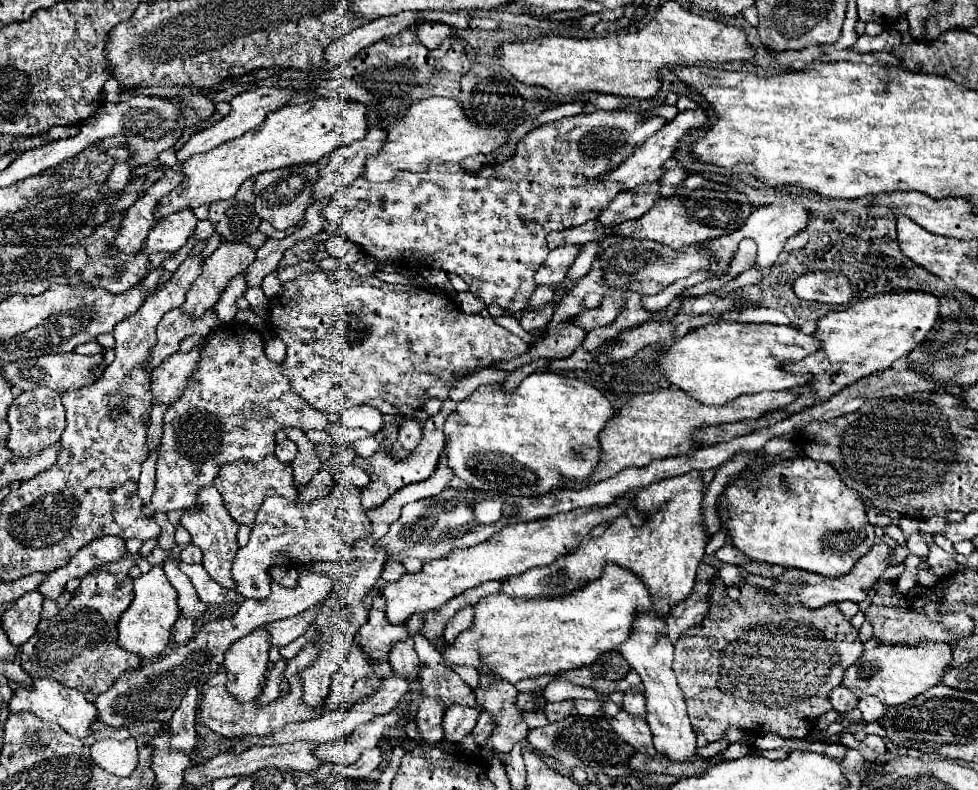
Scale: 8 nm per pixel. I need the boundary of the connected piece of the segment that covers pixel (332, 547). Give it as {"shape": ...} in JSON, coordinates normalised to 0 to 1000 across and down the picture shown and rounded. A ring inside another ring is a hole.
{"shape":[[[339,611],[335,619],[333,629],[321,632],[315,639],[307,639],[307,634],[294,634],[290,629],[274,629],[270,632],[268,642],[262,649],[262,659],[258,667],[256,687],[252,692],[245,692],[239,715],[237,715],[237,730],[241,735],[241,748],[247,756],[258,756],[258,758],[268,758],[276,752],[277,733],[274,720],[278,715],[290,715],[290,718],[309,718],[313,713],[323,713],[323,710],[352,710],[358,713],[362,710],[362,687],[368,682],[378,680],[378,657],[374,652],[376,647],[370,642],[370,616],[364,614],[350,614],[350,611]]]}

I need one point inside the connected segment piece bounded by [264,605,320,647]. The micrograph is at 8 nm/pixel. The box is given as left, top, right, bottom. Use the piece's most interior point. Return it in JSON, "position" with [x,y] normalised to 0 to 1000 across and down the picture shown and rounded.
{"position":[288,800]}

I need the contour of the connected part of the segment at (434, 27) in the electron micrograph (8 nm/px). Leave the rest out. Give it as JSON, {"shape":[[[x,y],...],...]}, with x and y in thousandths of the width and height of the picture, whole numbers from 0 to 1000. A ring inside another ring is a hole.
{"shape":[[[434,29],[427,37],[427,49],[438,62],[448,62],[450,54],[454,49],[458,49],[460,44],[462,44],[462,34],[460,32],[454,32],[454,29]]]}

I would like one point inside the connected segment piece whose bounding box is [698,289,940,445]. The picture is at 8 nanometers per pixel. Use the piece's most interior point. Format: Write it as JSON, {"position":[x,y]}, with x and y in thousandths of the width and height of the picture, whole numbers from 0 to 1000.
{"position":[888,427]}

